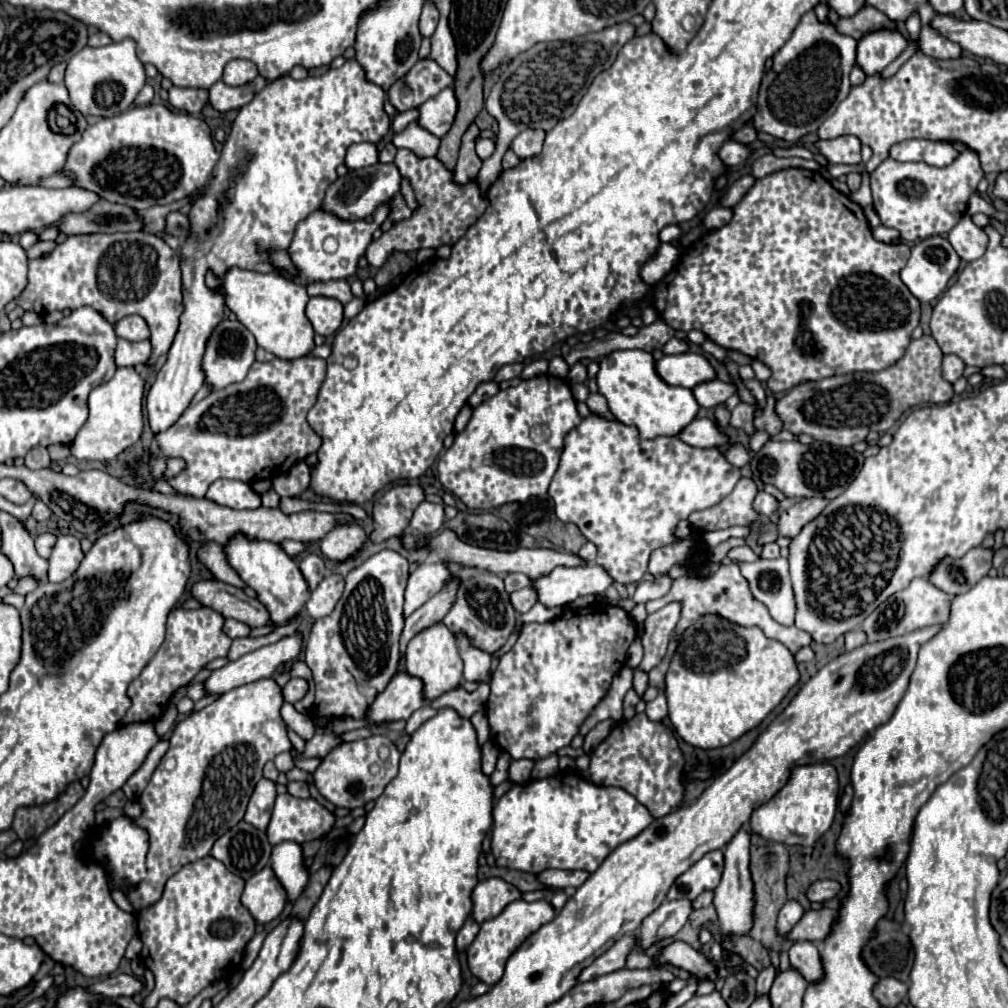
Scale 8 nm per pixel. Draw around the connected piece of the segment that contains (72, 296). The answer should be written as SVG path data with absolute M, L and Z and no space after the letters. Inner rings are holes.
M147 231L111 233L111 235L109 235L109 233L73 235L73 237L69 237L67 241L59 243L49 255L29 261L29 285L27 285L27 287L23 289L23 293L17 297L17 305L23 307L25 311L31 309L31 311L37 313L37 315L43 315L45 311L47 311L47 313L51 313L51 311L63 311L63 309L71 309L71 311L73 311L73 309L79 309L79 307L89 305L89 307L93 307L97 313L101 313L101 315L113 325L123 317L137 313L137 315L141 315L141 317L147 321L147 325L149 325L149 329L151 329L151 347L153 347L153 349L151 349L151 357L149 357L149 361L147 361L147 367L151 367L151 365L155 365L155 361L157 361L163 353L169 351L169 345L173 343L173 337L175 337L175 333L177 333L177 321L179 321L179 315L181 315L181 269L179 269L179 257L177 257L177 253L175 253L163 239L159 239L157 235L147 233Z

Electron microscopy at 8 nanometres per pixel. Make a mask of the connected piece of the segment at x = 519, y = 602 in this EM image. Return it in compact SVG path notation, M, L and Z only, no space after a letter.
M525 587L525 589L513 591L513 593L509 595L509 599L511 599L511 605L515 607L517 613L527 613L527 611L537 603L535 593L533 593L533 587Z

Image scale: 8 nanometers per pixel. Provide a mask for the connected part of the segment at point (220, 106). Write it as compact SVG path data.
M257 75L251 83L241 85L241 87L229 87L223 81L217 81L211 89L209 89L209 103L215 111L231 111L231 109L241 109L243 105L247 105L263 87L267 85L267 79Z

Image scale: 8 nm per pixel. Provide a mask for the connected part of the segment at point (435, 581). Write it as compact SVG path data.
M437 561L437 563L423 563L419 565L411 575L409 583L405 589L405 617L419 609L433 593L441 591L445 581L451 577L447 563Z

